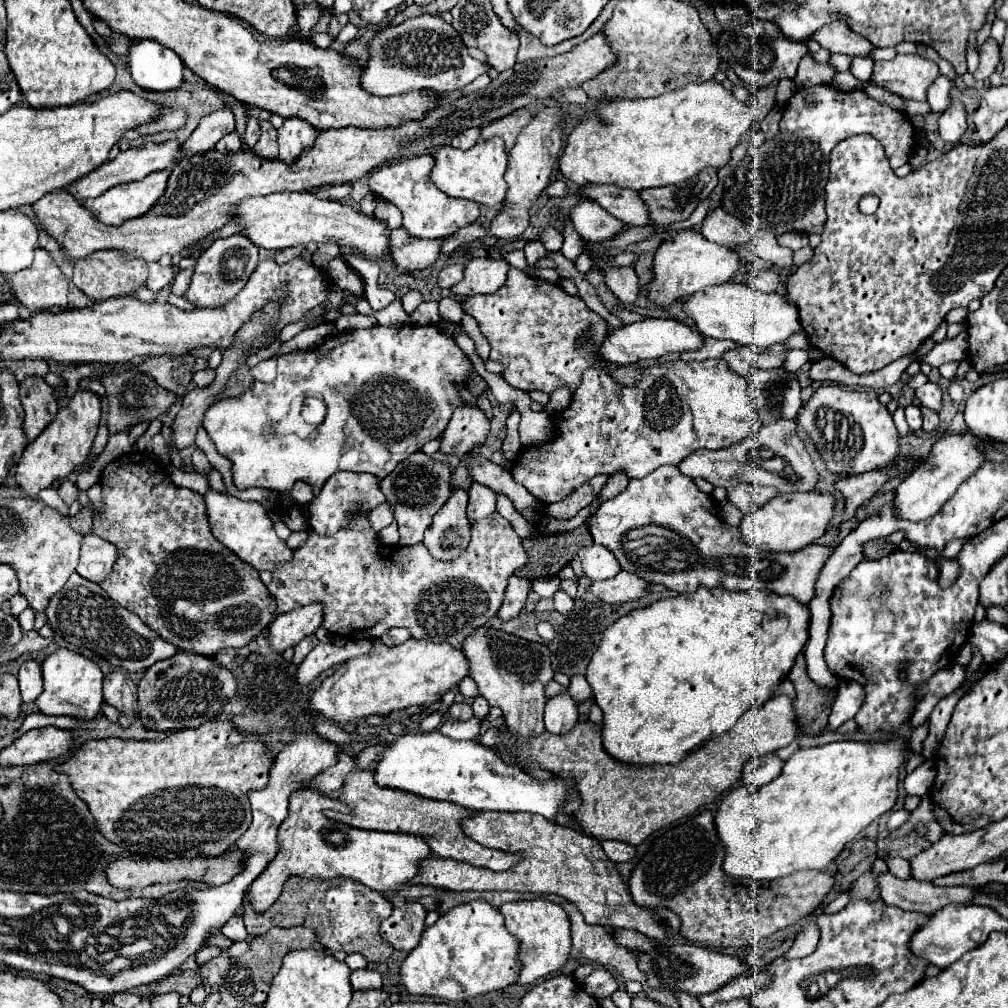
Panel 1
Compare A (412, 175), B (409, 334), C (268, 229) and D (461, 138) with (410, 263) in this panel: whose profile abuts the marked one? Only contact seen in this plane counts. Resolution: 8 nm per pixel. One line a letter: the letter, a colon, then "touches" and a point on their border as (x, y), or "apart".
A: touches (419, 238)
B: apart
C: touches (388, 245)
D: apart

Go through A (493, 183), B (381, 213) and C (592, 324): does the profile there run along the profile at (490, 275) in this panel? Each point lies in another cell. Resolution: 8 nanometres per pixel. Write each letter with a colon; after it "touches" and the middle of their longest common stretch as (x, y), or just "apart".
A: apart
B: apart
C: touches (490, 293)

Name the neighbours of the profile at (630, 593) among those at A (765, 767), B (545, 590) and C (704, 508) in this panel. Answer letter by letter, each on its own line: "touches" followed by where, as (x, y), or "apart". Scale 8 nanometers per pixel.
A: apart
B: apart
C: touches (638, 575)

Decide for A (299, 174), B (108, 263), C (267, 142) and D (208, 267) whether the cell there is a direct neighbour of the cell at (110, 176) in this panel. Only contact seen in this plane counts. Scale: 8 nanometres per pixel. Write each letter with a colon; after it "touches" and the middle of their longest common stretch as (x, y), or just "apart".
A: touches (72, 195)
B: apart
C: apart
D: apart

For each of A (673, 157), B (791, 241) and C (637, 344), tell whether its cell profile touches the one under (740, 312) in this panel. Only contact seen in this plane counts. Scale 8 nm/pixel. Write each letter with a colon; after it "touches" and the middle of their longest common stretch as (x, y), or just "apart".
A: apart
B: apart
C: touches (699, 331)

